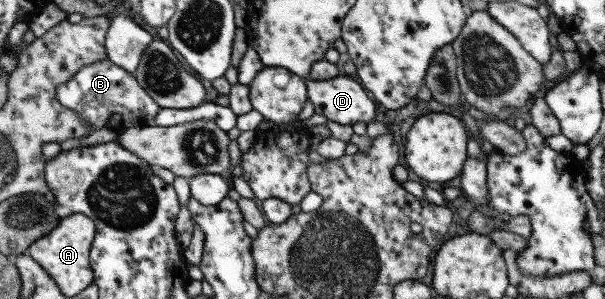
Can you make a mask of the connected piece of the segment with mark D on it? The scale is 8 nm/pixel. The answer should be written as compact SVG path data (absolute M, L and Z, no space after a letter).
M346 75L322 81L306 80L306 89L307 100L314 107L314 114L322 115L329 121L350 127L354 123L364 123L368 126L371 122L375 122L376 102L360 84Z

